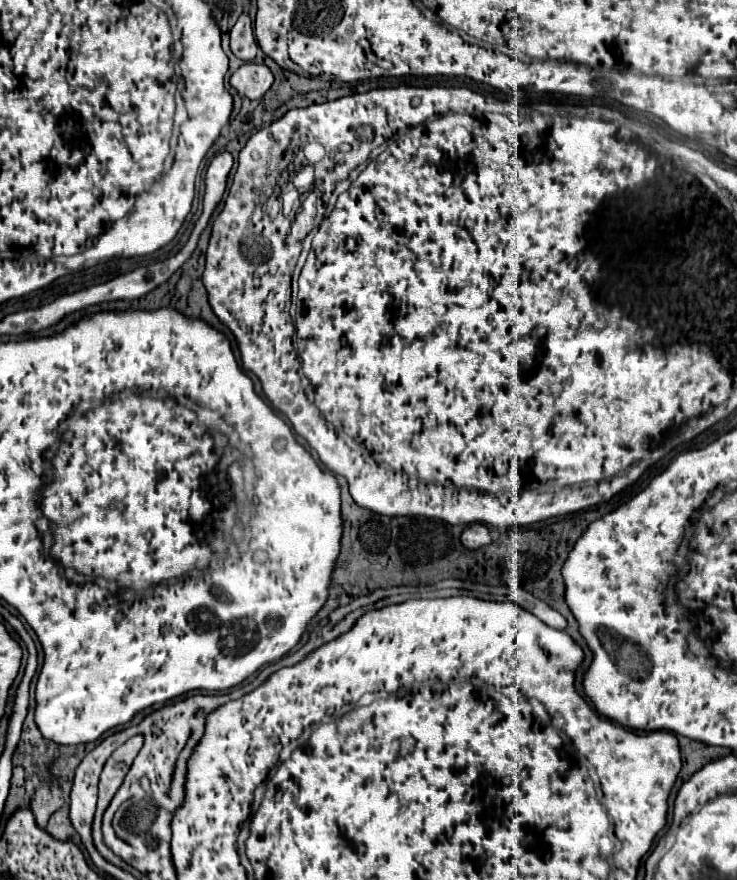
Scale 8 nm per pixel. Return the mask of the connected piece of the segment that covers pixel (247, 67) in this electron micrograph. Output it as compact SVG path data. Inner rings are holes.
M243 64L233 76L231 76L231 86L239 92L245 94L251 100L261 98L273 84L273 74L265 64Z

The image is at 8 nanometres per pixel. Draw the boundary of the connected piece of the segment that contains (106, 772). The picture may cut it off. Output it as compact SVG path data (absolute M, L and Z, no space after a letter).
M133 736L121 748L117 748L117 752L113 752L113 756L107 760L99 780L99 802L97 802L97 812L93 820L93 830L99 830L103 826L103 812L107 810L115 792L121 788L141 746L143 746L143 736Z

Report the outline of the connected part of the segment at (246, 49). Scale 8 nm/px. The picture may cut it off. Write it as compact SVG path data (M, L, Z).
M243 12L237 20L237 24L231 30L231 52L239 58L239 60L253 60L257 56L257 40L251 28L251 18L247 12Z

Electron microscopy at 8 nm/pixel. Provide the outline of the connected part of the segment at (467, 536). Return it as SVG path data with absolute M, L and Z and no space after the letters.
M471 524L463 534L461 534L461 542L471 548L471 550L477 550L477 548L483 548L483 546L489 546L491 544L491 532L487 530L487 526L483 524Z

